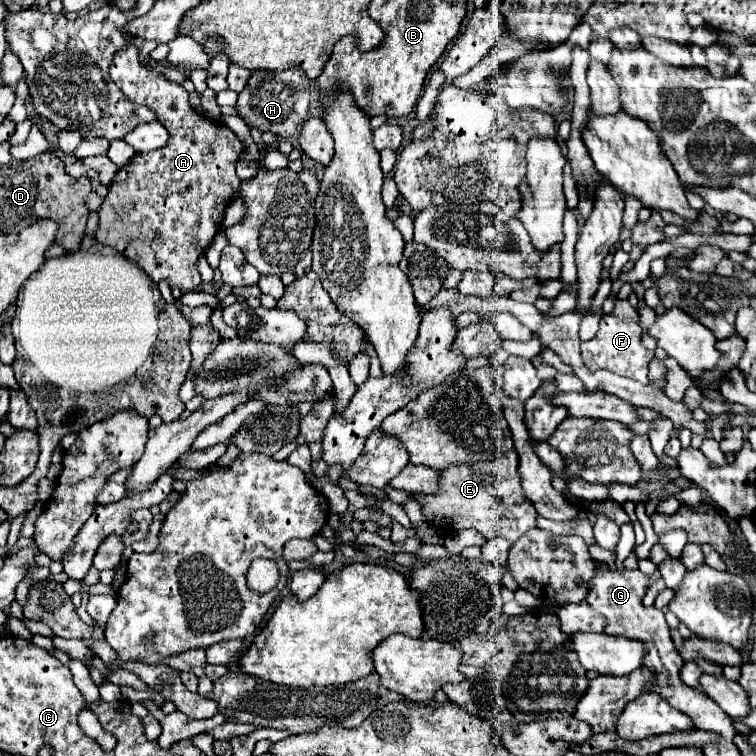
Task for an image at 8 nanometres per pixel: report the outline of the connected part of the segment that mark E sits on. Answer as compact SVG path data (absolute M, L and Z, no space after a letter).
M514 451L486 463L474 465L454 465L446 471L440 471L440 495L416 493L416 499L422 505L422 511L434 527L440 529L476 529L486 539L494 539L496 535L506 537L508 541L516 541L530 527L536 527L536 511L534 505L524 497L522 485L518 477L518 457Z

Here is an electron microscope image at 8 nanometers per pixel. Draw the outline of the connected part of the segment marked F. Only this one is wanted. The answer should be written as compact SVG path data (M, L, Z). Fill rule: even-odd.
M618 299L610 315L600 319L600 329L594 339L582 343L582 361L590 371L608 369L618 375L632 377L636 381L648 381L648 363L654 357L654 351L642 345L642 327L638 311L626 301Z

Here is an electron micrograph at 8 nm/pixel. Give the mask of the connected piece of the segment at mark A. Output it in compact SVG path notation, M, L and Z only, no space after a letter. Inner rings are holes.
M128 45L114 55L110 77L118 83L128 99L134 103L144 103L160 117L160 123L164 123L164 127L170 131L170 141L164 149L136 153L128 165L118 169L98 211L100 225L96 231L96 241L114 247L118 253L138 263L154 283L168 281L172 289L178 287L182 291L194 291L202 281L200 273L196 271L196 261L212 243L232 195L240 189L240 179L234 171L234 165L240 159L242 141L222 121L214 121L196 111L188 103L188 91L182 85L168 81L158 69L142 67L138 61L138 49L134 45Z

